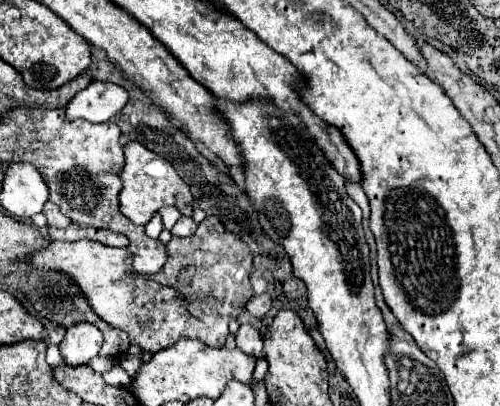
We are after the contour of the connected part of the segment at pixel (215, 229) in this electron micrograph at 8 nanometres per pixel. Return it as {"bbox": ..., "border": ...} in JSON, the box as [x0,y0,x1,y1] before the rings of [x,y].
{"bbox":[31,216,253,354],"border":[[[207,216],[199,224],[195,234],[189,238],[179,238],[179,236],[171,238],[171,242],[167,244],[165,284],[159,284],[153,278],[147,278],[143,274],[137,274],[133,270],[133,256],[129,254],[129,250],[109,248],[109,246],[89,242],[89,240],[51,242],[49,248],[35,252],[31,260],[33,264],[43,266],[47,270],[61,270],[67,276],[73,276],[79,288],[83,290],[87,302],[93,306],[93,310],[107,324],[127,332],[131,344],[151,354],[163,348],[169,348],[169,344],[175,344],[181,336],[199,338],[205,344],[217,346],[217,348],[225,346],[225,340],[229,336],[227,332],[229,322],[241,314],[247,300],[253,296],[253,286],[249,282],[251,268],[253,268],[253,256],[249,252],[249,246],[233,232],[227,232],[221,220],[217,220],[217,216]]]}

